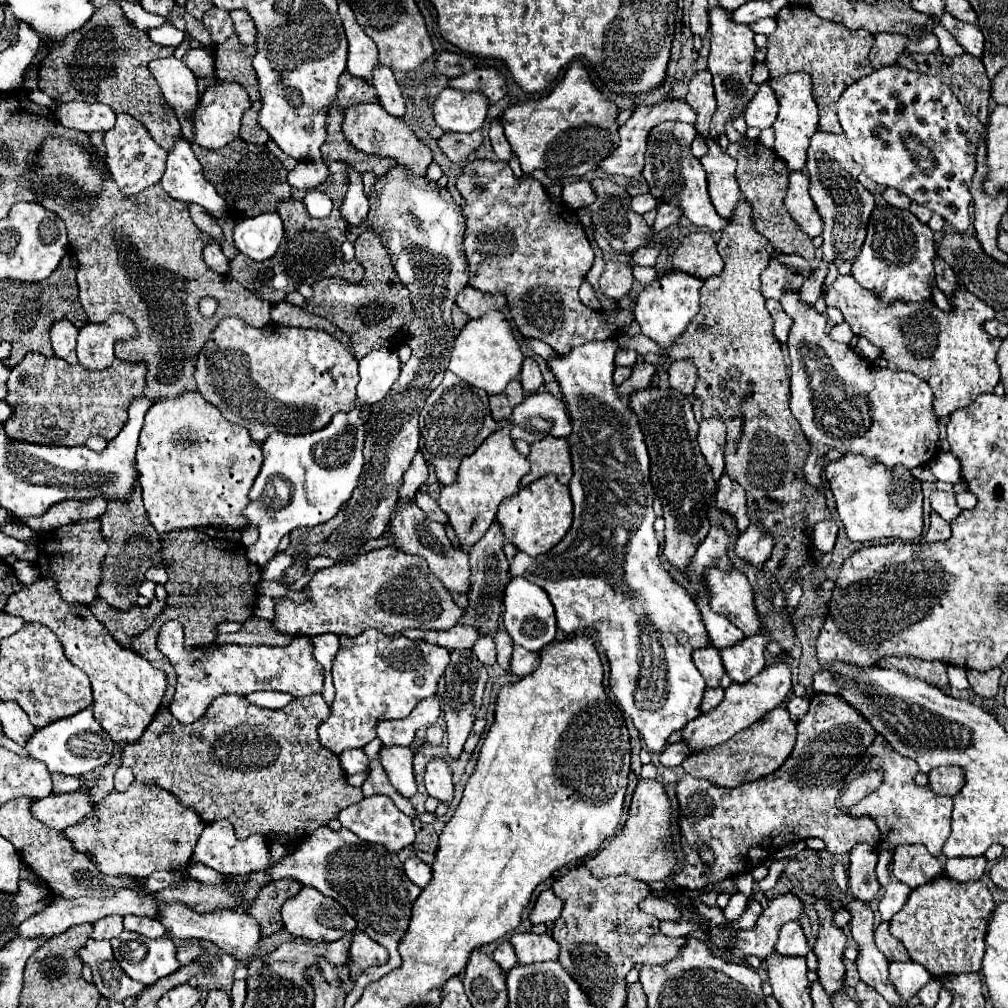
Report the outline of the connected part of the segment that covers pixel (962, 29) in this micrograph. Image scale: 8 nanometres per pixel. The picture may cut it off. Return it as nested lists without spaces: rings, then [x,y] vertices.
[[[949,13],[941,17],[941,25],[957,39],[957,43],[963,47],[965,53],[981,59],[983,57],[983,33],[977,25],[967,25],[961,21],[955,21]]]

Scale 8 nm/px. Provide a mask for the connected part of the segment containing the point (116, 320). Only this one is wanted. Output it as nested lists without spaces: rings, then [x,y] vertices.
[[[113,313],[103,323],[87,323],[77,337],[79,363],[89,371],[109,369],[115,361],[113,349],[117,341],[129,341],[137,337],[135,323],[123,315]]]

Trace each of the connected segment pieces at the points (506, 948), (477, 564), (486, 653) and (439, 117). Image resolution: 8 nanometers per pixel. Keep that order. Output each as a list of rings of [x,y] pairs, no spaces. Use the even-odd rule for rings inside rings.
[[[503,941],[495,951],[493,951],[493,961],[503,969],[503,971],[509,971],[517,965],[517,957],[515,957],[515,951],[511,949],[511,943],[509,941]]]
[[[497,523],[491,525],[491,529],[481,537],[471,549],[469,549],[469,565],[471,565],[471,577],[469,577],[469,605],[463,613],[463,625],[471,625],[479,629],[479,635],[489,635],[499,625],[501,617],[501,605],[503,605],[503,591],[507,583],[511,581],[507,577],[507,557],[503,553],[503,533]]]
[[[491,637],[485,639],[477,639],[473,645],[473,653],[477,655],[477,659],[483,665],[493,665],[495,663],[495,643]]]
[[[443,89],[433,103],[433,119],[445,131],[473,133],[481,129],[487,117],[487,97],[483,93],[459,93]]]

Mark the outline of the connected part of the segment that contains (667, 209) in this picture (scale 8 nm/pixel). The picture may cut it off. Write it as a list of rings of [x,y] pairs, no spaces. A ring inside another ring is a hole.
[[[660,203],[659,209],[657,209],[657,219],[655,219],[655,225],[653,225],[655,233],[659,233],[659,231],[667,229],[669,225],[677,223],[679,217],[681,217],[679,209],[675,209],[675,207],[669,205],[669,203]]]

